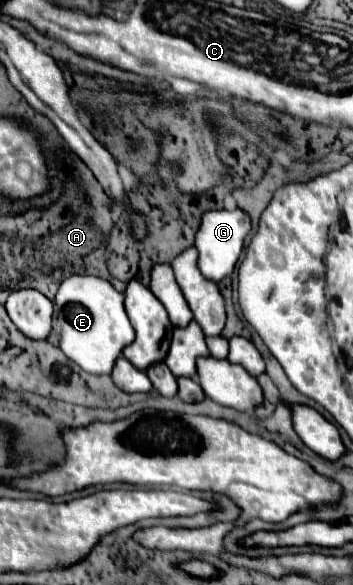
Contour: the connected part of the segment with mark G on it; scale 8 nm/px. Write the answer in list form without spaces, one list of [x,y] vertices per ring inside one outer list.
[[[240,207],[232,211],[208,211],[202,219],[200,231],[196,235],[196,249],[200,251],[198,267],[206,279],[222,281],[226,275],[234,271],[236,261],[244,249],[244,237],[250,231],[250,215]]]

